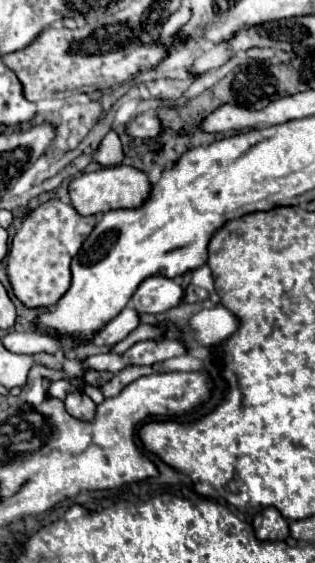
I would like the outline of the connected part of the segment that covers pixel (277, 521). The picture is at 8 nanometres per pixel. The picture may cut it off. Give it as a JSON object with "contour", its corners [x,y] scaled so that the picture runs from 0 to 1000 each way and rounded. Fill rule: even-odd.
{"contour":[[[838,902],[813,913],[813,920],[800,924],[800,934],[813,941],[813,956],[819,959],[908,959],[908,952],[921,948],[914,941],[914,927],[889,917],[889,909],[876,902]]]}

